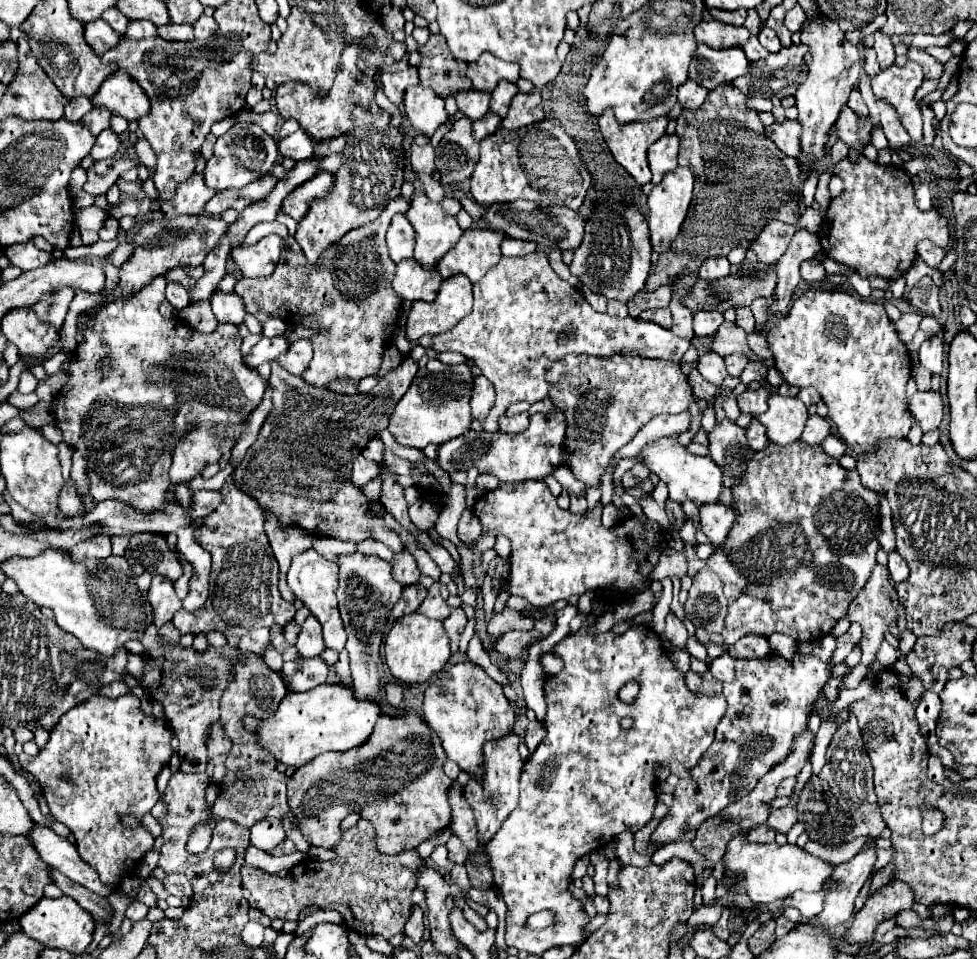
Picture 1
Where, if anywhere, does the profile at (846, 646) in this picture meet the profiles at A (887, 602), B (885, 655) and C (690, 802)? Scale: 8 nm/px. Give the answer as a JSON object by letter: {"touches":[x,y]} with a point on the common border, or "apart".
{"A":{"touches":[861,629]},"B":"apart","C":{"touches":[835,651]}}

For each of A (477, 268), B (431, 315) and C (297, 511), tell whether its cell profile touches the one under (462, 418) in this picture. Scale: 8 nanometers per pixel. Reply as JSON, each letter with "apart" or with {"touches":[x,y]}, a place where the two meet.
{"A":"apart","B":"apart","C":{"touches":[408,387]}}

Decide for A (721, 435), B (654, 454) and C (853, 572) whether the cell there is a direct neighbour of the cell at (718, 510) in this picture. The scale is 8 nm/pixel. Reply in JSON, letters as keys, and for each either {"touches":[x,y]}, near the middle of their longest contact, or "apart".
{"A":"apart","B":{"touches":[707,503]},"C":{"touches":[732,525]}}

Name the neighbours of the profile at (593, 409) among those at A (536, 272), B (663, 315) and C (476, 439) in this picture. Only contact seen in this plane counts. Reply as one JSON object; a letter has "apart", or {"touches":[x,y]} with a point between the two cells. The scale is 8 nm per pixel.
{"A":{"touches":[601,356]},"B":"apart","C":{"touches":[565,434]}}

